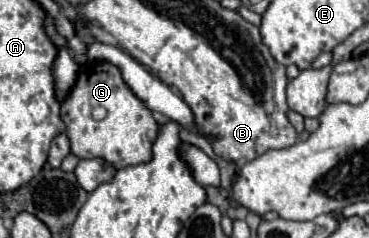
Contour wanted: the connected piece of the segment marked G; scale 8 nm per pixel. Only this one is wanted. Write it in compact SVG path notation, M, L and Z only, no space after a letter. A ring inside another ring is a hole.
M89 63L81 67L79 79L61 105L61 119L71 141L71 153L79 159L103 159L113 169L151 161L151 145L159 125L153 113L125 85L119 69L111 63Z

